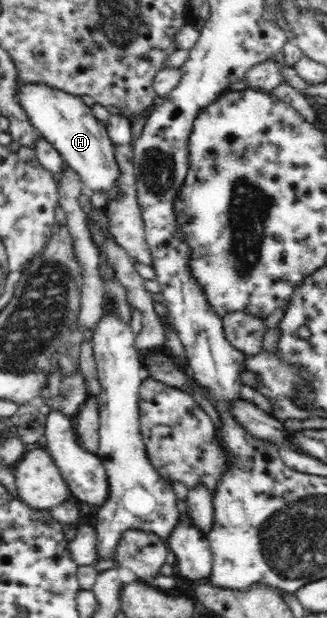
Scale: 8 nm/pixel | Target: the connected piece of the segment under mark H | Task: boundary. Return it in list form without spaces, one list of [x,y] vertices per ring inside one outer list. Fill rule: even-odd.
[[[19,79],[16,96],[39,135],[51,143],[54,149],[81,179],[89,193],[99,190],[107,192],[108,201],[121,197],[117,188],[119,166],[115,149],[109,138],[105,123],[95,117],[92,108],[85,105],[80,96],[67,93],[47,84],[23,82]]]

